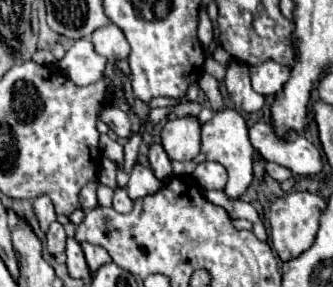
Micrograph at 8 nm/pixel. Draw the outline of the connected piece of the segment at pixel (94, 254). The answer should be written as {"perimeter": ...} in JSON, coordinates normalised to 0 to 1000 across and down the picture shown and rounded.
{"perimeter":[[[246,843],[246,871],[258,885],[258,906],[264,906],[264,927],[270,941],[294,941],[294,927],[306,927],[306,913],[330,913],[330,885],[306,864],[306,857],[288,857],[288,850],[270,850],[270,843]]]}

